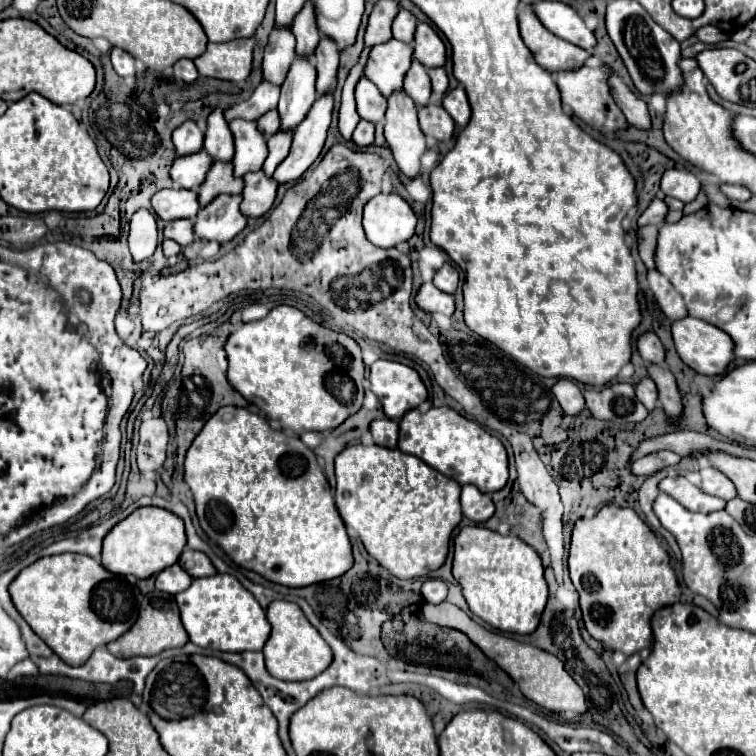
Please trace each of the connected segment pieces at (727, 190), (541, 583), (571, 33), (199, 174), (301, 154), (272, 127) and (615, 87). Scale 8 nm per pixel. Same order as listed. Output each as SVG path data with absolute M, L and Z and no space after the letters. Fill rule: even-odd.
M720 185L720 191L728 199L736 199L736 201L748 201L752 197L752 193L746 187L740 187L740 185Z
M480 525L462 527L454 539L452 575L462 585L466 603L488 625L508 633L532 633L546 607L548 585L538 553L518 537L502 537Z
M540 1L534 7L544 27L548 27L548 31L558 35L560 39L578 45L586 51L592 51L594 45L598 43L594 33L584 25L580 13L574 11L570 5L562 1Z
M202 149L198 153L194 153L194 155L176 157L174 163L172 163L170 175L172 175L172 181L178 187L198 189L204 183L206 173L208 173L210 167L212 167L212 159L208 159L206 151Z
M332 93L320 95L314 101L300 127L294 129L290 155L274 171L274 179L278 183L298 179L318 159L326 141L326 131L332 121L332 109L334 109Z
M276 109L268 111L268 115L262 115L258 119L258 129L268 137L268 135L274 135L278 129L280 129L280 115Z
M610 73L608 85L610 85L610 91L612 91L616 105L622 109L628 123L638 127L638 129L650 129L648 105L640 97L636 97L616 73Z

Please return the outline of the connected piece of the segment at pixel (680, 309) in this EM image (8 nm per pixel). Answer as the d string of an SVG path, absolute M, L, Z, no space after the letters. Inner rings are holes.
M650 269L646 281L648 281L648 287L650 287L658 307L662 309L662 313L668 319L676 321L676 319L682 319L684 315L688 315L686 307L680 305L680 301L684 301L684 299L680 297L680 293L674 289L674 285L662 273L658 273L656 269Z

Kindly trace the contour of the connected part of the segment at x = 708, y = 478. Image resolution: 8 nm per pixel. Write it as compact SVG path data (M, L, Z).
M706 465L700 469L700 475L702 475L702 489L708 493L708 495L716 495L724 501L730 501L736 497L736 489L734 489L734 483L726 479L726 475L722 475L718 469Z

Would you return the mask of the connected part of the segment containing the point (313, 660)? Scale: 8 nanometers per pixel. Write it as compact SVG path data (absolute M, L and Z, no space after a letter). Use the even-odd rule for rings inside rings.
M272 601L266 609L268 623L272 625L272 633L262 649L266 657L266 667L270 675L276 675L276 679L284 681L300 681L300 679L312 679L332 663L332 651L328 643L320 637L320 633L308 623L302 609L296 603L290 601Z

